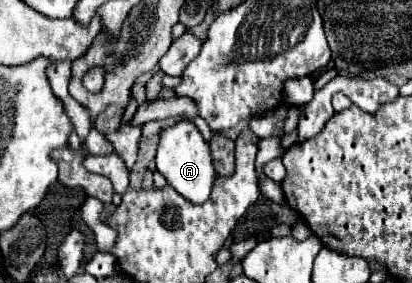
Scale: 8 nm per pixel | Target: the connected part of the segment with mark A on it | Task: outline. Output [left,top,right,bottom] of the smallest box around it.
[156,121,216,203]

